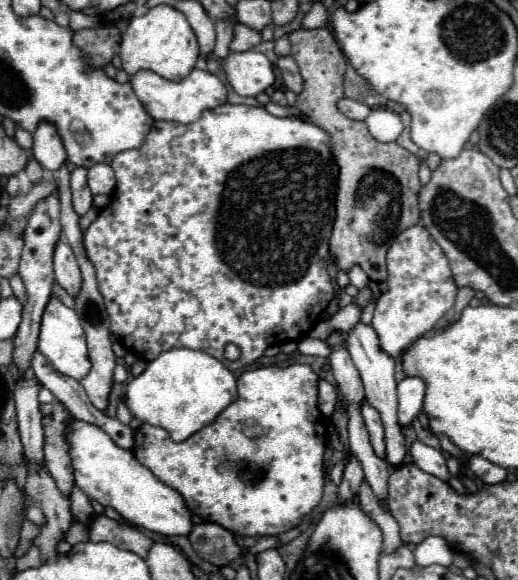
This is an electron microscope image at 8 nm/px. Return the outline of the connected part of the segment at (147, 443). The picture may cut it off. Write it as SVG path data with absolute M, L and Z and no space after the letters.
M307 365L245 371L237 379L239 399L209 427L203 427L183 443L175 443L163 427L145 423L135 431L133 453L161 483L179 491L187 507L203 521L217 523L241 537L279 535L299 525L299 521L319 505L323 495L327 425L317 409L317 383L319 375Z

